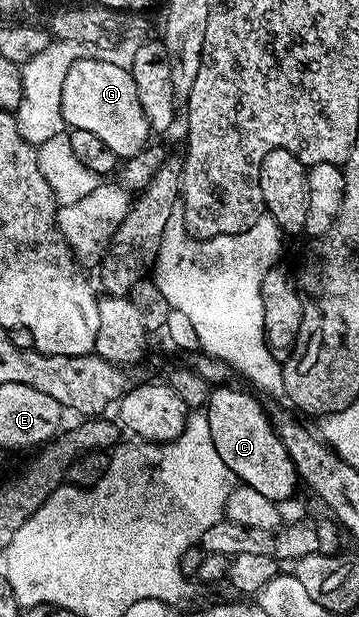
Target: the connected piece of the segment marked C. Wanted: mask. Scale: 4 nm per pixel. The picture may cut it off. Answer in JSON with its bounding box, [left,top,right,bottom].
[203,384,299,504]

